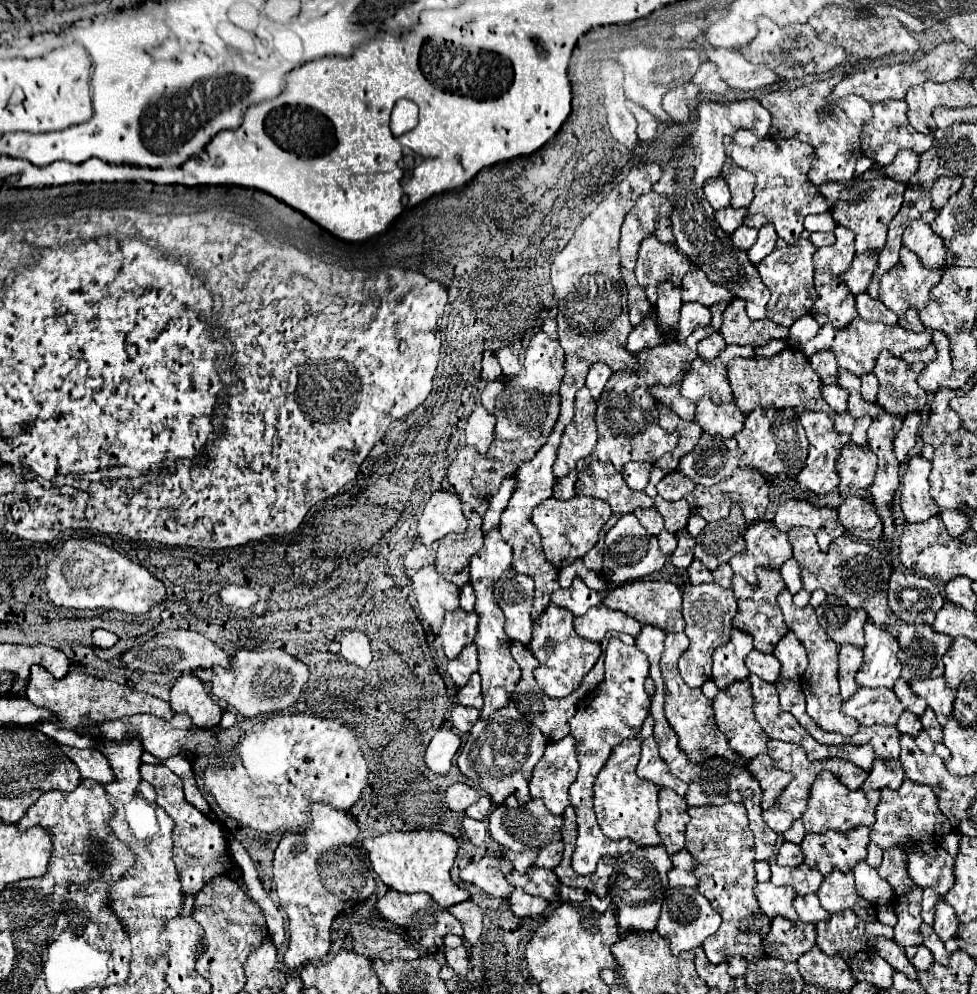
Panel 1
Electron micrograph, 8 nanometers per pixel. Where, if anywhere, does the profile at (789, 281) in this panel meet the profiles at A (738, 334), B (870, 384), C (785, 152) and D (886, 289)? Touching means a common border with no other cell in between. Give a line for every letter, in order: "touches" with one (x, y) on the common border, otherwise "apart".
A: touches (776, 322)
B: apart
C: touches (788, 242)
D: apart

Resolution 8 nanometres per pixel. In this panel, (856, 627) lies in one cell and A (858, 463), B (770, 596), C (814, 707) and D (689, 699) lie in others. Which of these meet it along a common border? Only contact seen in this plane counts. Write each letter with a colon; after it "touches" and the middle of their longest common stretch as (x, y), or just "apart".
A: apart
B: apart
C: touches (824, 630)
D: apart

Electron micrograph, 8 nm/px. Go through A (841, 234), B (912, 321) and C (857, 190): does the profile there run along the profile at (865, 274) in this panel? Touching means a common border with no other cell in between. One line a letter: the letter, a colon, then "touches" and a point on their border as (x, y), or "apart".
A: touches (843, 281)
B: apart
C: touches (867, 252)

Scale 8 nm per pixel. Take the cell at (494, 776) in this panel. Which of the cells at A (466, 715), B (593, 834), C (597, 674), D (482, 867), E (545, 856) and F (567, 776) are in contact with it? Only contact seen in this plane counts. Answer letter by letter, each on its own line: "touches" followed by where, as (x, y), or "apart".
A: touches (473, 725)
B: apart
C: touches (528, 720)
D: apart
E: apart
F: touches (533, 769)

